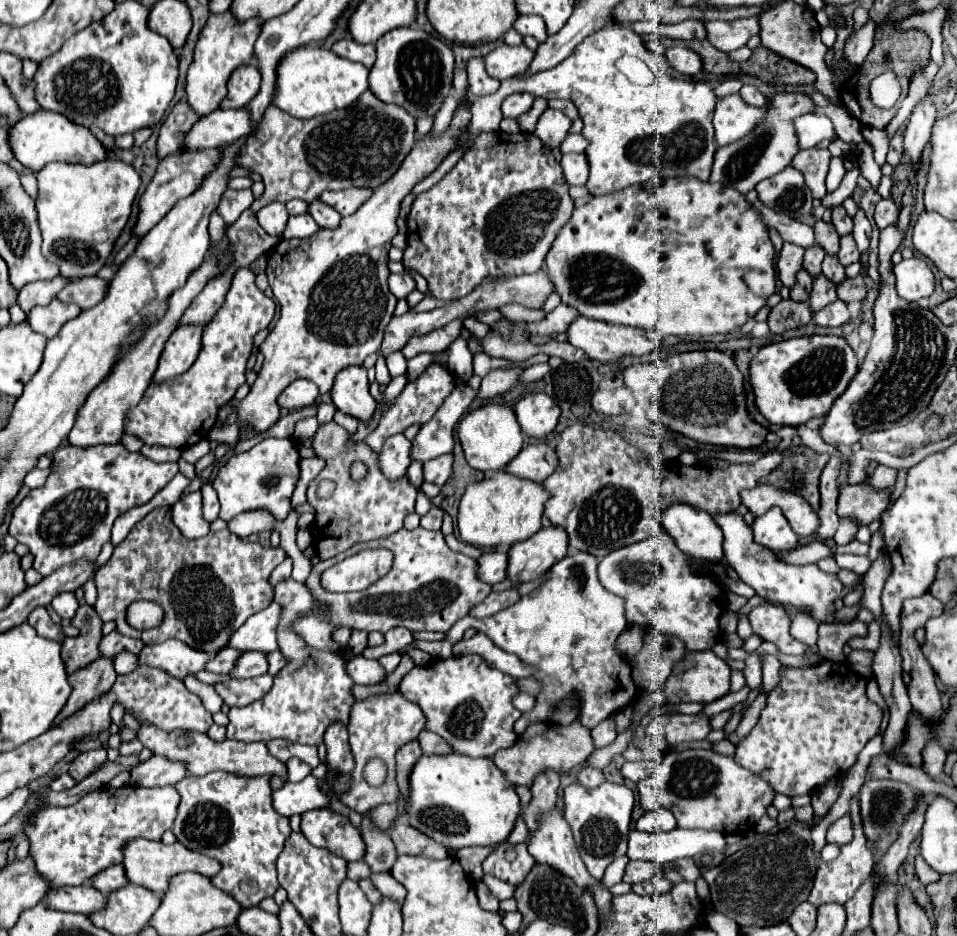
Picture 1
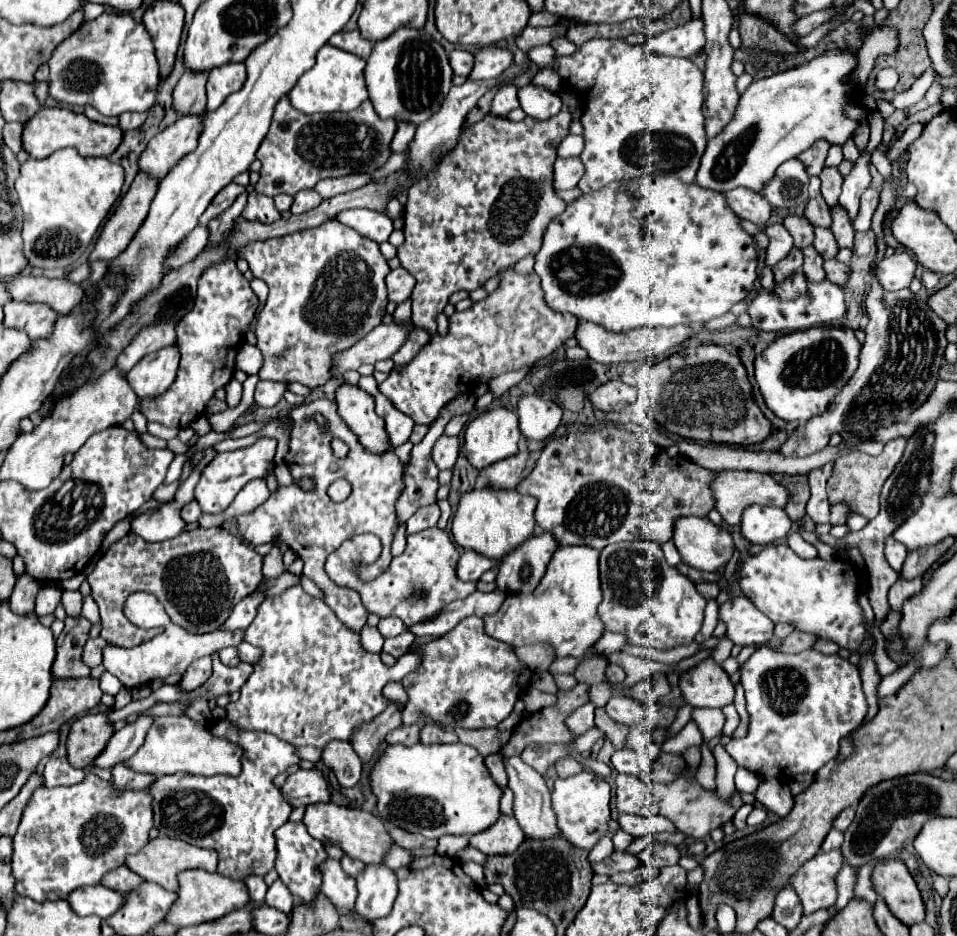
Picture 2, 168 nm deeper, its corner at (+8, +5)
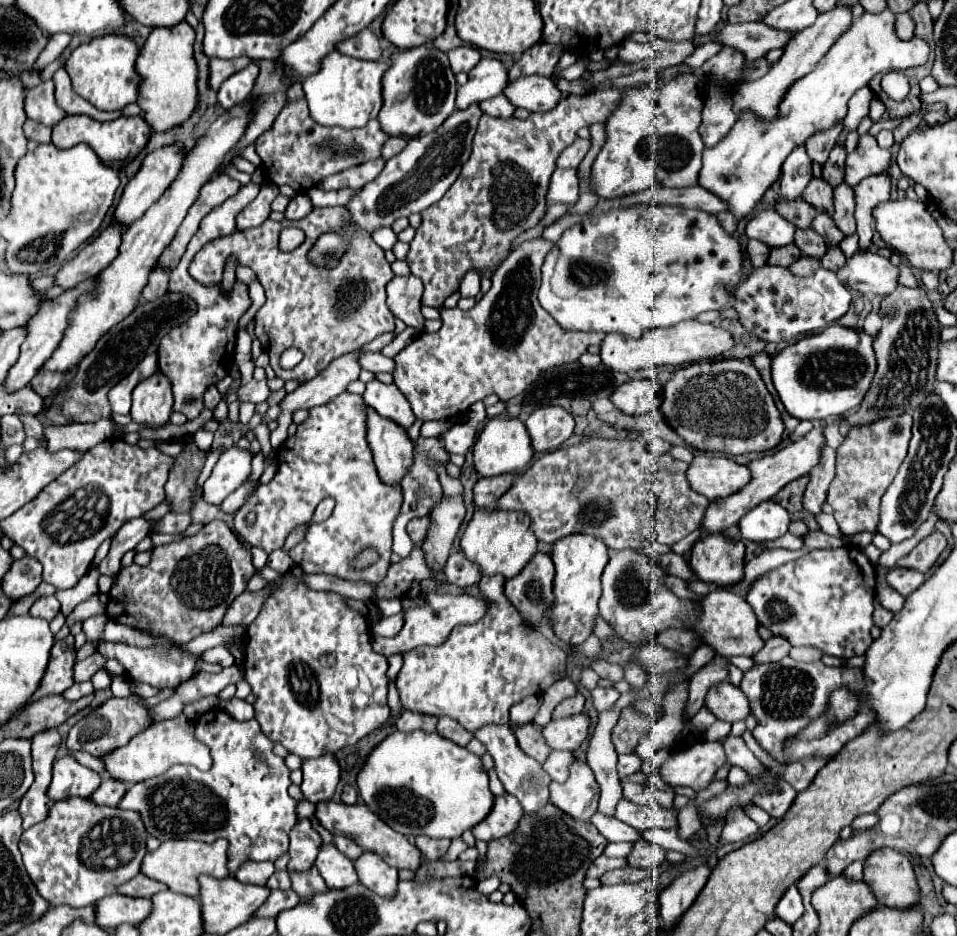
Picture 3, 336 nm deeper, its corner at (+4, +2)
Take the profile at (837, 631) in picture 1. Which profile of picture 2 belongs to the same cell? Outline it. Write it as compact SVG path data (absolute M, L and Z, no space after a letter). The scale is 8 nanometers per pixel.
M794 631L794 633L790 633L790 635L784 639L780 651L782 651L782 653L800 653L800 651L812 649L816 641L818 641L818 637L812 637L812 633Z

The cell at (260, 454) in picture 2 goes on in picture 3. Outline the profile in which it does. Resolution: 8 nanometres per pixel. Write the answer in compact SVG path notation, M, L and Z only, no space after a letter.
M228 448L216 462L210 478L204 482L204 500L208 504L220 504L250 476L252 454L242 448Z

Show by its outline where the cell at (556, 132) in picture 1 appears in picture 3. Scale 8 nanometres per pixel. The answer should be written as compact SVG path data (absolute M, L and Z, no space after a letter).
M532 74L508 82L508 86L504 88L504 96L516 108L526 108L530 112L548 112L560 102L562 92L550 78Z

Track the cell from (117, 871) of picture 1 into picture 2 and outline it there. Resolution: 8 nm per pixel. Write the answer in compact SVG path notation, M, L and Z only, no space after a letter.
M120 865L120 867L112 869L112 873L106 873L104 881L100 881L100 883L108 889L116 889L118 893L128 893L128 891L136 889L142 883L142 879L136 873L132 873L126 865Z

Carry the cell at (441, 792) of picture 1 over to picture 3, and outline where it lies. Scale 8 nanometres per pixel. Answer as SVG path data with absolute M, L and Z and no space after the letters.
M392 732L386 736L362 764L356 786L366 806L376 812L390 828L404 836L430 836L430 838L456 838L464 830L474 828L492 810L494 794L488 790L488 774L476 754L466 748L444 740L436 732Z

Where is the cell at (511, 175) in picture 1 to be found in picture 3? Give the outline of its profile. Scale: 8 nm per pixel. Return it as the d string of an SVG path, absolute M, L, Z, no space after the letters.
M602 88L592 90L584 96L564 96L564 100L560 100L560 104L552 108L552 112L536 112L528 120L500 120L486 114L480 118L468 162L464 164L460 176L444 194L444 198L422 212L422 226L416 230L416 236L410 242L410 252L406 260L412 274L424 282L422 304L440 308L444 300L454 290L458 290L460 280L468 270L476 268L480 274L486 274L486 270L496 268L508 256L512 240L518 234L534 228L546 212L546 192L550 176L556 170L558 154L576 140L576 132L580 128L588 124L592 126L596 122L604 124L612 116L616 106L624 100L626 90L630 88Z

